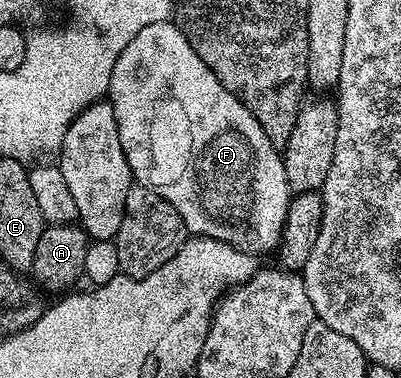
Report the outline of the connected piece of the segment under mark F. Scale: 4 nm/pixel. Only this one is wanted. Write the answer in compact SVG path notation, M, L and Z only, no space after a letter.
M174 21L149 24L147 27L141 28L141 32L137 32L137 36L133 36L133 40L129 40L129 44L125 44L125 52L121 52L121 56L117 56L117 64L113 64L113 76L109 80L107 94L113 108L113 116L117 120L121 148L127 157L132 179L138 185L151 189L157 196L167 200L181 216L188 235L221 240L225 244L235 246L241 252L256 256L267 254L270 250L271 253L278 251L281 232L285 224L285 212L289 212L289 204L293 197L293 191L289 188L289 180L285 176L282 153L271 143L269 136L265 136L265 128L261 128L261 124L257 124L253 112L249 112L249 108L245 108L245 104L241 100L237 100L233 96L233 92L225 89L221 80L217 80L217 76L213 76L213 72L207 67L205 60L201 60L201 56L197 56L197 52L193 52L189 40L185 40L185 36L179 31Z

